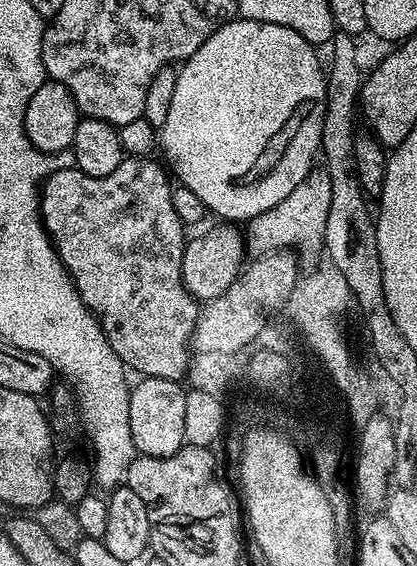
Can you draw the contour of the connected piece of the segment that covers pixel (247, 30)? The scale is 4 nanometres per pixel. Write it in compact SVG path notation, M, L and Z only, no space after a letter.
M238 16L225 22L216 32L212 32L212 36L208 36L208 40L204 40L204 44L200 44L200 48L196 48L194 55L181 63L176 80L176 92L172 95L172 104L168 108L168 120L164 120L164 124L160 127L160 150L166 153L165 161L168 166L168 161L170 161L169 169L172 174L172 169L174 169L173 177L175 179L178 177L177 181L181 185L191 189L211 215L219 214L222 217L219 219L230 224L246 224L262 212L276 208L276 204L279 204L280 200L284 200L315 169L314 158L316 162L322 144L326 75L323 63L318 63L318 58L314 54L317 54L315 47L311 46L308 40L304 40L304 36L300 36L300 32L292 32L292 28L284 28L280 24L268 24L260 20L248 20Z

